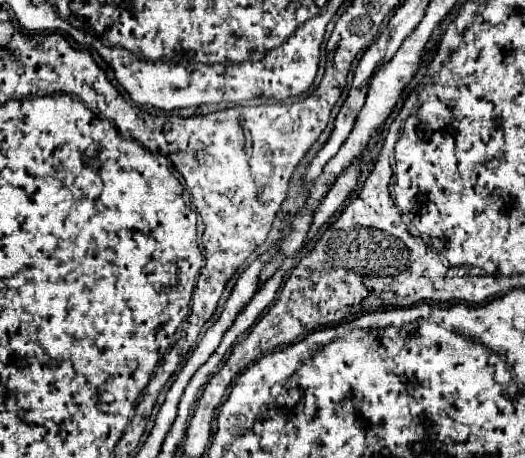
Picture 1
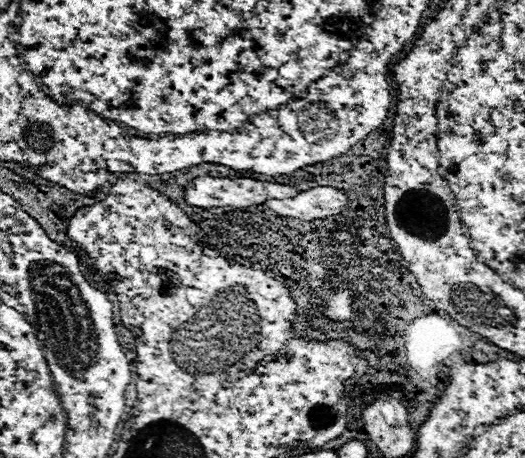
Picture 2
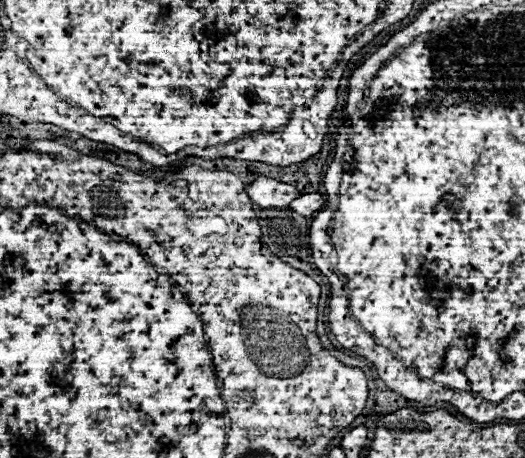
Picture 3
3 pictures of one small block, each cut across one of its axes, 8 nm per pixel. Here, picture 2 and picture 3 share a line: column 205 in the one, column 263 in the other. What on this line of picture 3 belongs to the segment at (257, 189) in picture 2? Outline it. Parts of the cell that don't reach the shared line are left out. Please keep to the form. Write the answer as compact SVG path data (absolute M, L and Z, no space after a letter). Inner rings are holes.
M264 176L256 178L248 186L248 194L260 208L288 208L290 202L300 196L294 186Z

